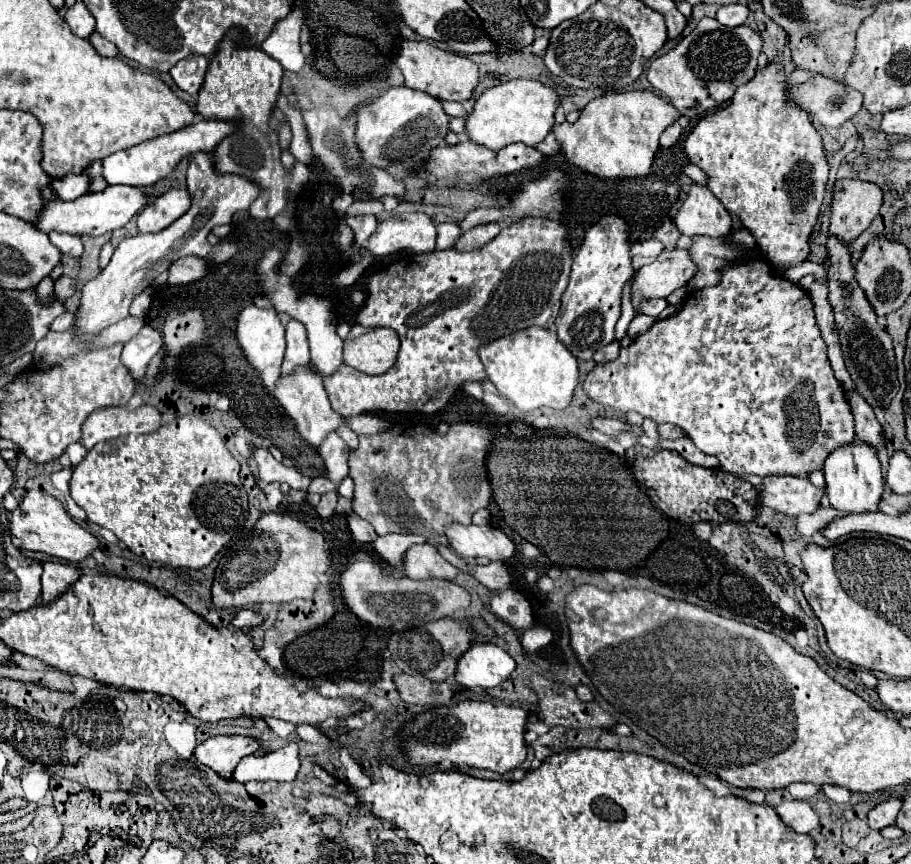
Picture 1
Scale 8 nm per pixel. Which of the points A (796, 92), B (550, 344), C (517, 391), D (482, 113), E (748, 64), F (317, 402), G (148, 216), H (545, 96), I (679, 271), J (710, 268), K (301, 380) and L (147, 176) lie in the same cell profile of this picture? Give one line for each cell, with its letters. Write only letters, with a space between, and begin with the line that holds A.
A
B C
D H
E
F K
G
I
J
L

